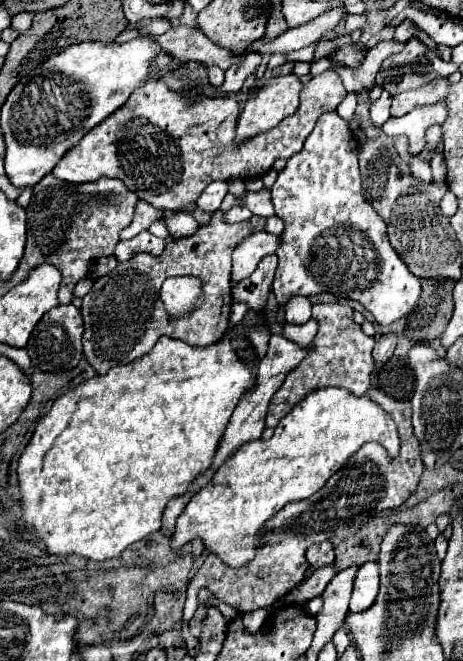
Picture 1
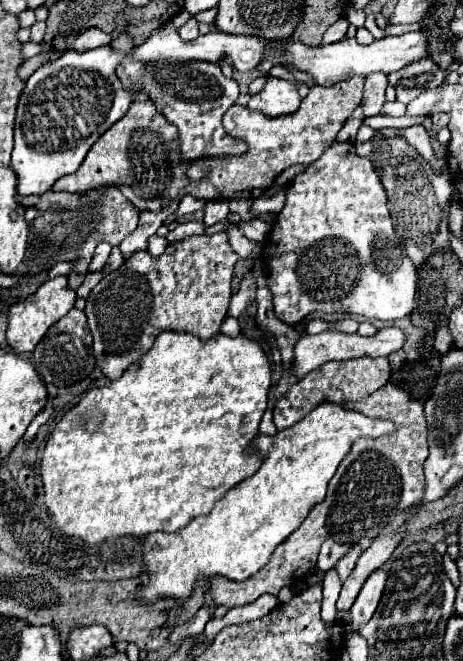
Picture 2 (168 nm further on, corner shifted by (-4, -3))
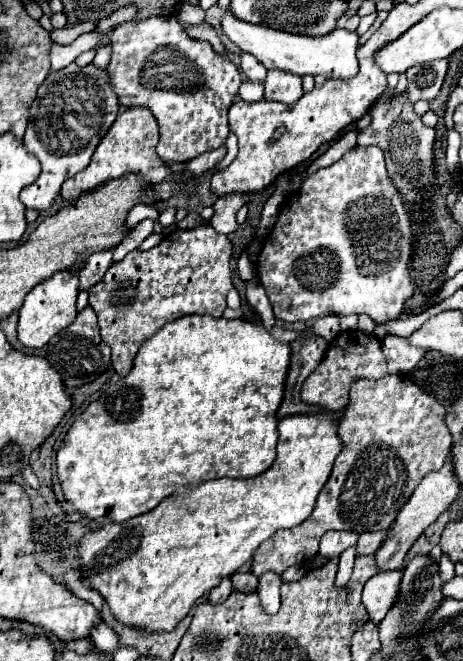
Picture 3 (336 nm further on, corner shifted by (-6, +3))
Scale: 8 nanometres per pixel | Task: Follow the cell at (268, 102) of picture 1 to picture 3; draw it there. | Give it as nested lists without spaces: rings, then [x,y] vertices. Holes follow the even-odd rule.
[[[278,68],[268,70],[268,76],[264,80],[264,98],[282,102],[282,104],[294,104],[302,96],[302,78]]]

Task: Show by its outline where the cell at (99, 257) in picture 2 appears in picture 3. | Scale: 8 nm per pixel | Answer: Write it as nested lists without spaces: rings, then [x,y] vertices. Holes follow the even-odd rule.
[[[137,204],[130,210],[127,217],[128,219],[126,220],[125,226],[126,228],[131,229],[144,218],[150,218],[154,222],[158,221],[159,213],[155,207]]]

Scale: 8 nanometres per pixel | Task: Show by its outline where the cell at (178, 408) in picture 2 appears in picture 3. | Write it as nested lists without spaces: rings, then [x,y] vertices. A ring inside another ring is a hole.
[[[182,316],[162,330],[152,334],[142,346],[134,360],[134,368],[128,376],[124,376],[118,384],[108,388],[100,400],[92,402],[82,416],[70,426],[68,434],[64,436],[56,464],[58,464],[58,478],[62,482],[62,490],[68,502],[72,502],[82,514],[92,520],[110,520],[110,522],[124,522],[134,516],[146,514],[154,510],[164,498],[172,496],[180,486],[196,486],[206,480],[218,478],[254,478],[266,472],[274,458],[276,458],[276,442],[278,442],[278,418],[276,412],[284,400],[284,382],[290,366],[292,348],[288,342],[278,342],[262,324],[252,324],[248,320],[226,320],[226,318],[210,318],[210,316]]]

